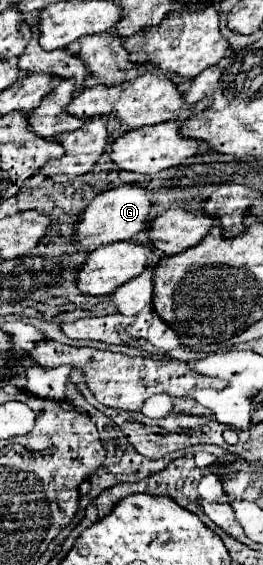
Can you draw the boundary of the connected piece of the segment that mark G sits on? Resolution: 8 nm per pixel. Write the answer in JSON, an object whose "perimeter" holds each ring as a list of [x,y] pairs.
{"perimeter":[[[122,185],[110,191],[104,191],[94,197],[94,201],[82,211],[78,227],[76,227],[76,241],[78,247],[86,251],[94,251],[100,245],[114,243],[114,241],[128,241],[138,233],[146,231],[150,225],[150,193],[140,185]]]}

